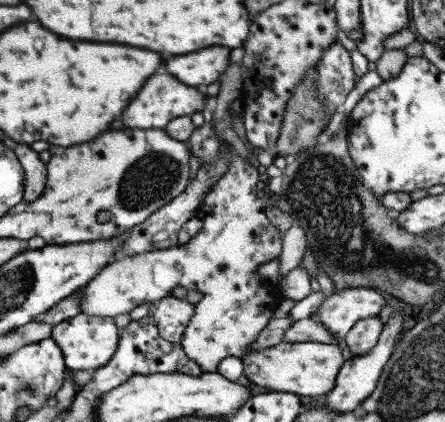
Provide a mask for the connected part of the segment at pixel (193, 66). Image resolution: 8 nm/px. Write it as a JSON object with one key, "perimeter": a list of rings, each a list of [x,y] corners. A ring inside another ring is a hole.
{"perimeter":[[[207,47],[189,55],[171,57],[165,61],[167,71],[189,87],[205,88],[215,83],[230,64],[227,47]]]}

